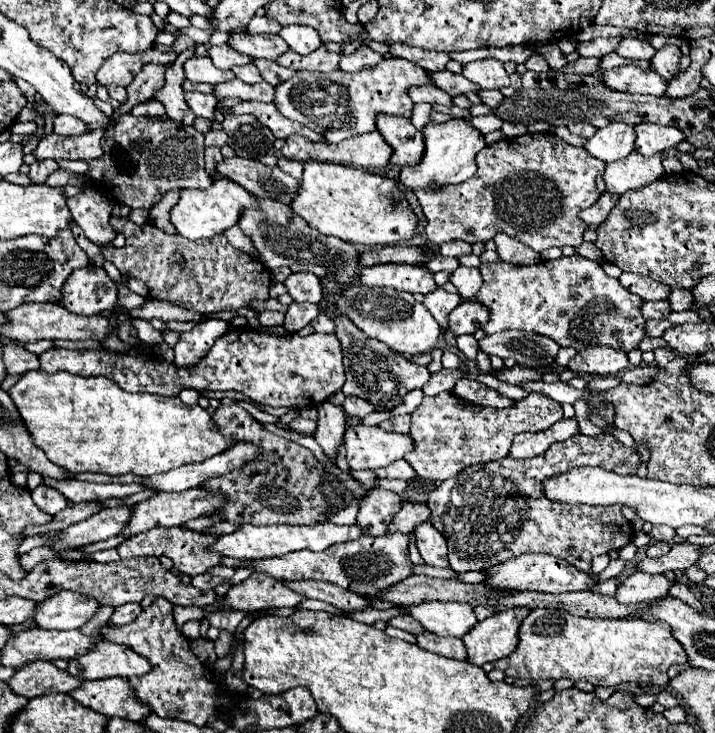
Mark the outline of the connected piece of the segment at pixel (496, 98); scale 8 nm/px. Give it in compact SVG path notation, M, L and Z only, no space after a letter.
M479 90L479 98L483 104L495 108L503 100L503 94L499 90Z

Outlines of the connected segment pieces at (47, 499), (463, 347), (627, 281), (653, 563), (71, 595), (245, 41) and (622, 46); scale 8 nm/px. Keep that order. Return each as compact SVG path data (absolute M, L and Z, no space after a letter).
M43 484L37 486L37 488L31 492L31 498L35 500L35 504L37 504L43 512L47 512L47 514L51 514L51 516L67 508L67 498L65 498L61 492L57 492L57 490L53 490L53 488L47 488L47 486L43 486Z
M471 334L457 336L457 348L465 354L467 360L475 360L475 356L477 356L477 340Z
M621 274L619 282L633 294L637 294L643 300L665 300L671 292L671 288L667 288L665 284L659 284L651 278L643 278L639 274Z
M677 542L671 546L671 550L659 558L643 558L635 570L647 572L647 574L663 574L667 570L687 570L693 566L699 558L699 546L689 544L689 542Z
M57 592L37 604L33 622L43 630L81 628L99 610L97 600L77 592Z
M231 32L227 46L239 54L247 54L251 60L255 58L267 58L275 60L283 52L287 52L287 44L277 34L243 34L243 32Z
M639 38L621 40L619 46L615 48L615 52L629 60L651 60L651 56L655 56L655 48L649 42L639 40Z

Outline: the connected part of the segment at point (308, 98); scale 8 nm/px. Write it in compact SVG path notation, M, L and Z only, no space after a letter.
M397 58L381 60L375 68L365 68L363 72L335 70L331 74L323 74L299 70L287 82L275 88L275 104L277 110L289 120L309 126L327 142L339 142L349 136L373 132L379 112L409 118L413 100L409 98L407 90L415 84L431 84L427 72L417 64Z

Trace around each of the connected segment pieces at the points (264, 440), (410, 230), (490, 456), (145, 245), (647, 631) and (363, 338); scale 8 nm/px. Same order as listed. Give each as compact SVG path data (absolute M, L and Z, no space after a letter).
M219 406L213 416L215 428L223 432L223 436L231 436L235 442L255 440L263 448L263 456L255 460L255 464L245 464L229 474L209 478L201 484L201 488L211 488L211 492L227 492L231 500L219 508L219 512L211 512L227 522L237 524L255 524L255 526L269 526L269 524L321 524L327 522L331 512L331 502L323 494L323 464L313 456L311 450L305 446L281 438L263 428L245 408L233 406Z
M309 160L303 164L299 192L291 202L291 210L325 236L337 236L351 244L393 246L401 240L413 238L417 228L417 216L407 200L393 204L393 196L395 180L391 178L355 170L343 164Z
M441 392L435 398L423 398L411 412L409 436L415 448L407 452L405 460L419 476L443 482L471 464L501 460L509 452L513 436L521 432L541 432L563 416L561 404L541 394L531 394L513 408L481 408L477 412L463 408L463 402L465 400L453 392Z
M111 218L111 226L115 232L123 232L127 242L123 248L105 246L103 256L111 260L121 272L127 272L131 278L139 278L147 284L149 296L157 300L167 300L173 304L179 304L187 310L195 310L199 314L207 312L221 312L221 310L241 310L247 308L251 300L267 300L269 298L269 284L271 284L271 272L255 258L241 254L237 248L233 248L225 236L213 236L211 240L187 240L183 236L169 236L151 222L137 226L129 218Z
M535 608L519 626L517 650L507 658L495 660L493 666L513 678L553 682L569 678L573 682L587 680L593 686L615 688L625 682L667 686L669 666L685 662L687 654L683 654L683 648L663 622L641 618L581 618L553 608Z
M335 316L333 318L337 324L337 338L343 346L343 362L345 362L345 384L341 392L345 396L357 396L367 400L369 404L375 406L375 410L391 410L399 404L403 404L403 398L407 392L421 388L423 384L429 382L429 370L425 366L413 364L409 358L399 356L397 352L391 352L385 344L371 340L367 334L363 334L355 324L351 324L349 318L345 316Z

